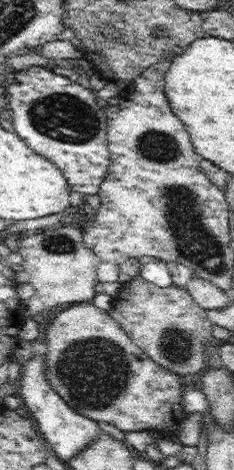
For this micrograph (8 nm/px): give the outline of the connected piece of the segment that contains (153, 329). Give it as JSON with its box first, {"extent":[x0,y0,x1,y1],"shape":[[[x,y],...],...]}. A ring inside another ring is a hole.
{"extent":[107,276,214,377],"shape":[[[137,276],[121,285],[118,293],[112,298],[111,309],[107,312],[128,334],[132,344],[144,351],[154,363],[158,363],[168,371],[177,373],[181,377],[192,374],[200,376],[204,368],[208,367],[206,349],[214,342],[213,323],[207,317],[206,310],[194,302],[185,288],[176,285],[160,288],[154,283],[145,281],[141,276]]]}

